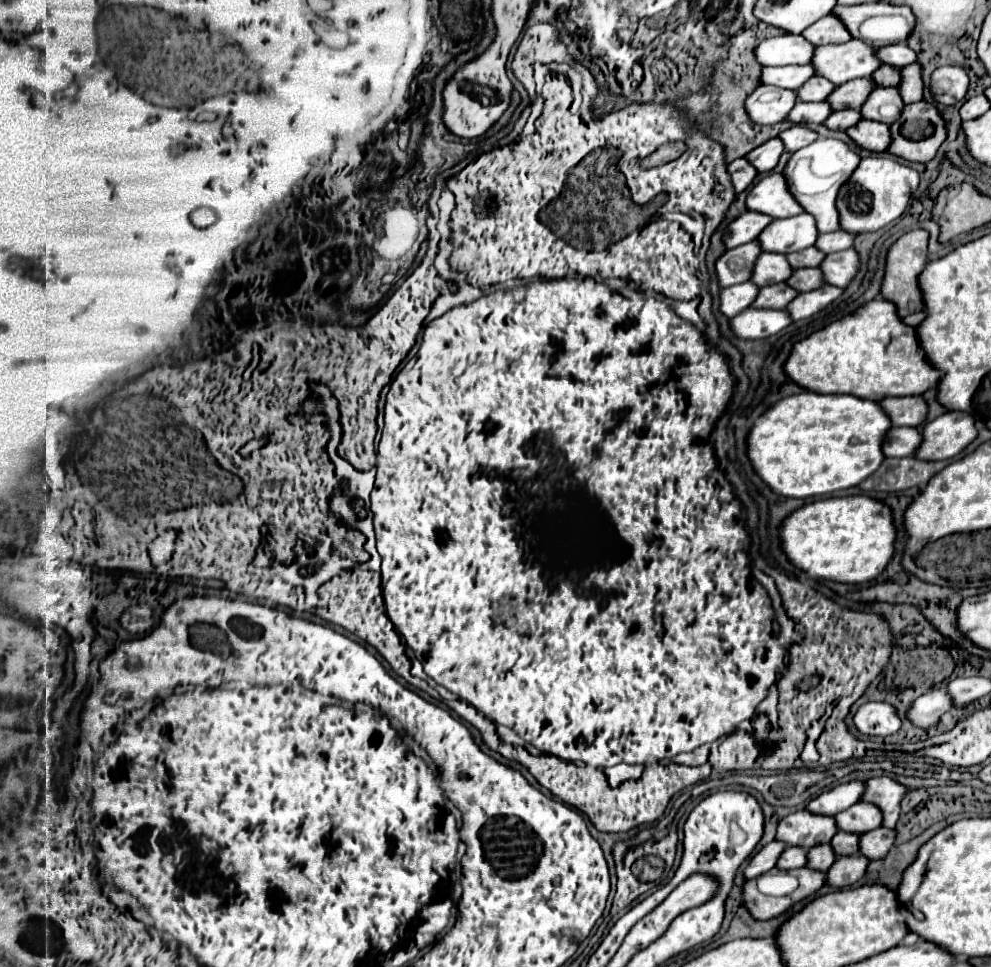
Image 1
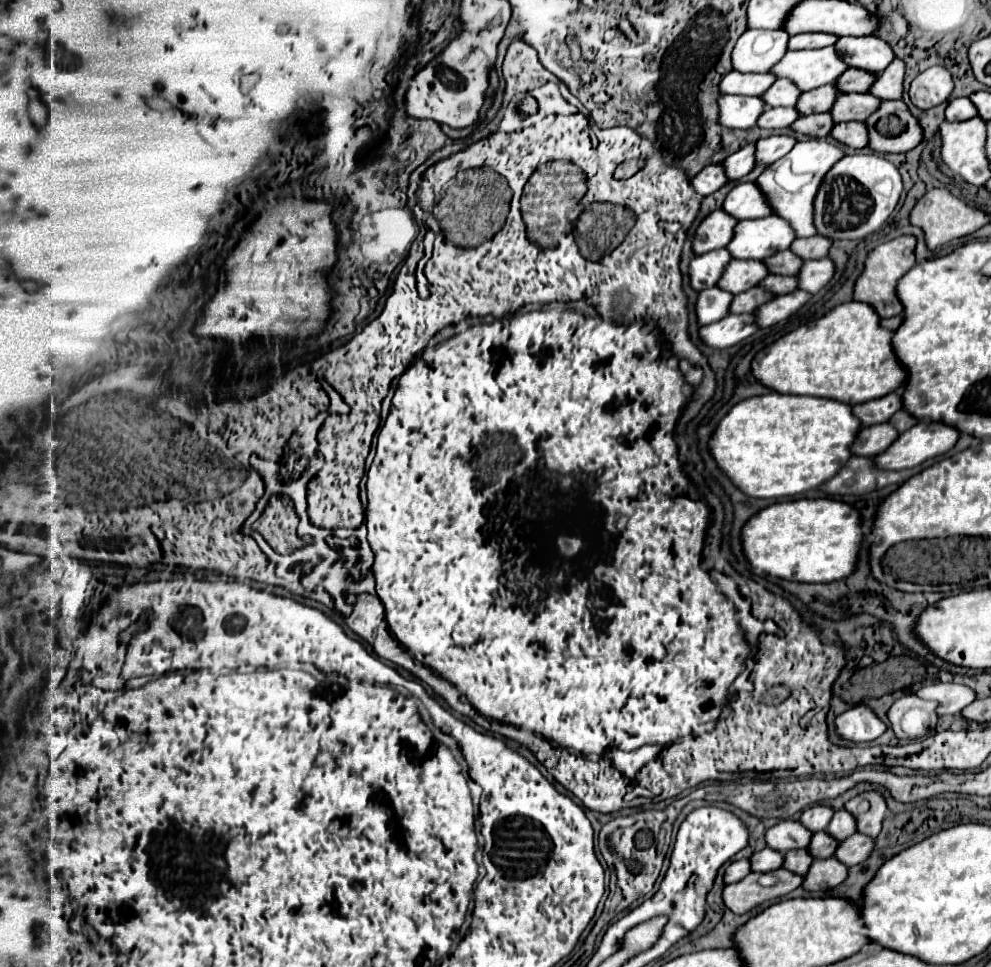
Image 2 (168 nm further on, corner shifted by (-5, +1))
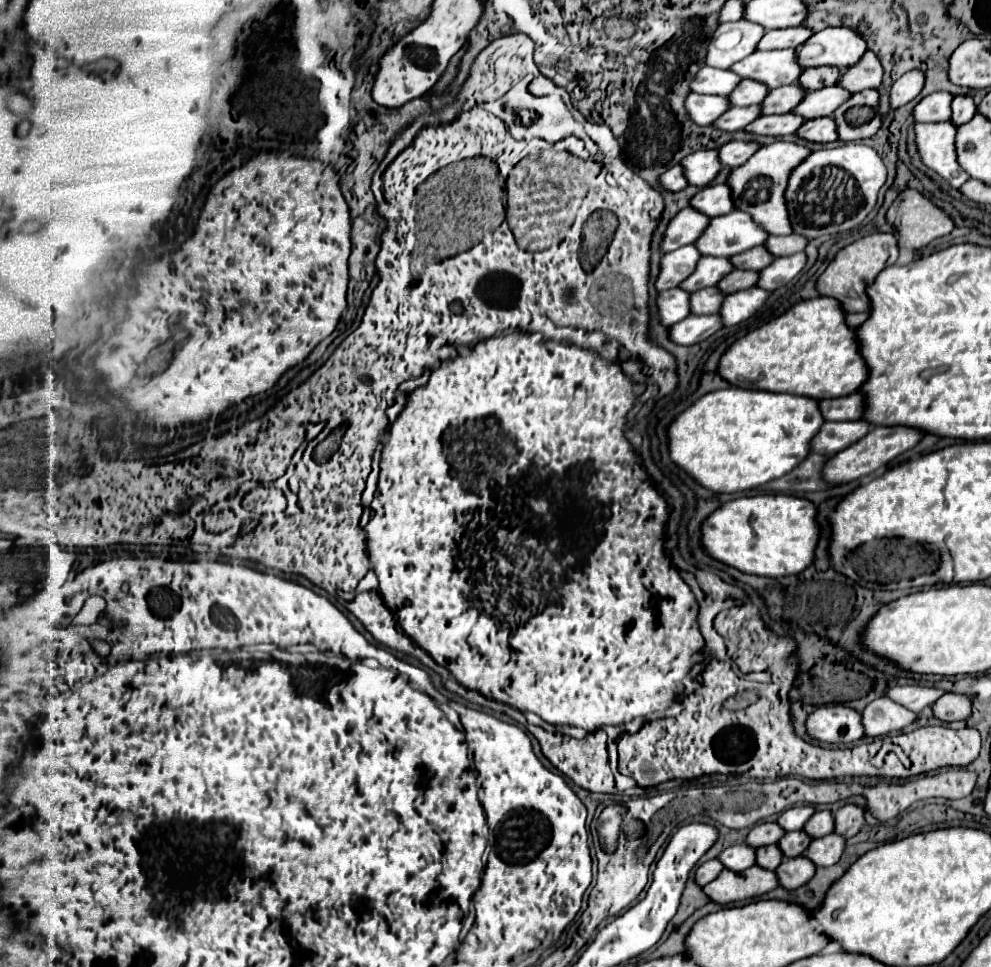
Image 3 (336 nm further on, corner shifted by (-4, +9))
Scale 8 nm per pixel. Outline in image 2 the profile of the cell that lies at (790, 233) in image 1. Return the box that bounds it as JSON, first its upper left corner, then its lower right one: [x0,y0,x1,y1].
[725,216,795,260]

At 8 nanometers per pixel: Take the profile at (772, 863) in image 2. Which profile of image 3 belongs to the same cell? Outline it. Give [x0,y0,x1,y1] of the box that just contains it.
[718,844,756,870]

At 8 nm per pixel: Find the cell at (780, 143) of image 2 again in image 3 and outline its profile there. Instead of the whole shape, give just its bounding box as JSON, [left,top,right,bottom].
[720,140,762,168]

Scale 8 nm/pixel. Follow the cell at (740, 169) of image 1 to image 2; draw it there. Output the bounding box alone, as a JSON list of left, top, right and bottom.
[691,166,727,196]

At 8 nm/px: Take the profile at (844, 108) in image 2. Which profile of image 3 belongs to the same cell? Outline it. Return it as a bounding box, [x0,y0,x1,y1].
[792,86,852,120]

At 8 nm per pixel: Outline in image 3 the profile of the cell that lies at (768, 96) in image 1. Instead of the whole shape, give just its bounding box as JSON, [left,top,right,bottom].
[686,94,730,126]

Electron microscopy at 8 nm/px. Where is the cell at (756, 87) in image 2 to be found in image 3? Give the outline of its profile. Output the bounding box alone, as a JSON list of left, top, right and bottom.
[690,66,742,96]

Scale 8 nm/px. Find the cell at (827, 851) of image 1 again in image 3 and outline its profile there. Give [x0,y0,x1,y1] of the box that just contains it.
[758,844,784,870]

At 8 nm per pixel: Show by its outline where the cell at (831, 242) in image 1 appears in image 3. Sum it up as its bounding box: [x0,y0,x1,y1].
[766,234,808,256]

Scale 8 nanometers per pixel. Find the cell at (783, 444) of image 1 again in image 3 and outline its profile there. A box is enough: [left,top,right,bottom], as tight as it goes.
[668,388,824,492]

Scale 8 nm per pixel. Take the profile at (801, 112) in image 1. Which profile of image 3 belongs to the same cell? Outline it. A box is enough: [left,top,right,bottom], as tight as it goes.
[712,104,762,132]

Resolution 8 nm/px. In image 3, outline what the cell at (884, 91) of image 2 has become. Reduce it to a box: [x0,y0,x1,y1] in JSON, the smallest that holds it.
[838,52,884,92]

